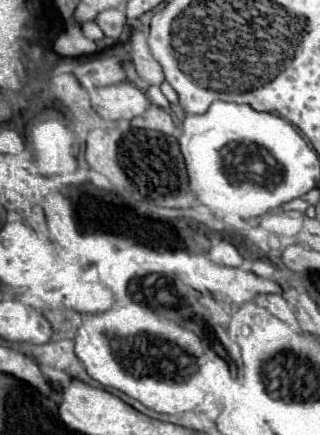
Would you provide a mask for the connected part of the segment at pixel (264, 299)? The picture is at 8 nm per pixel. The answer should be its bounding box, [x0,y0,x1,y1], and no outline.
[255,294,297,326]

